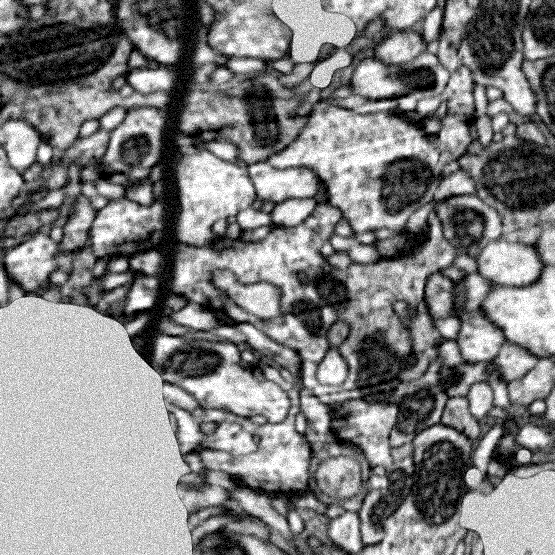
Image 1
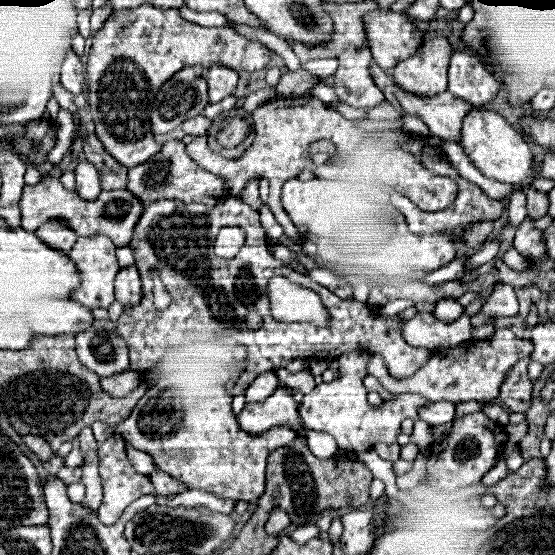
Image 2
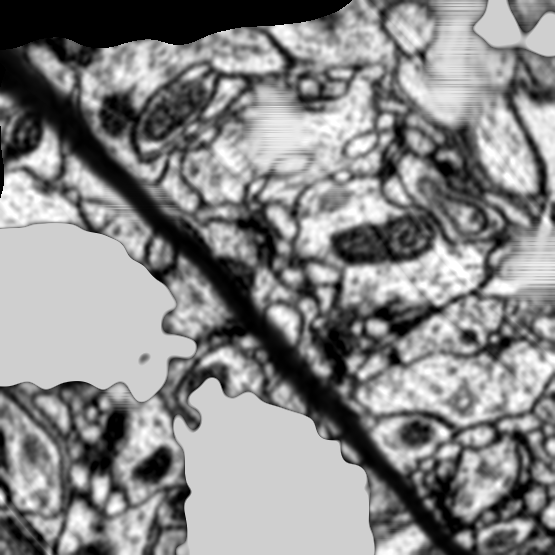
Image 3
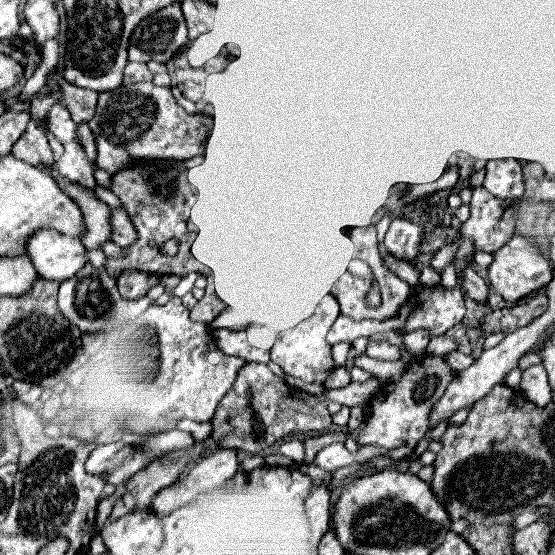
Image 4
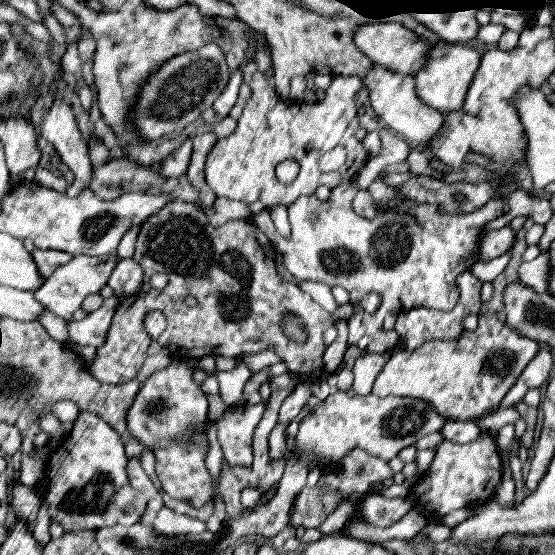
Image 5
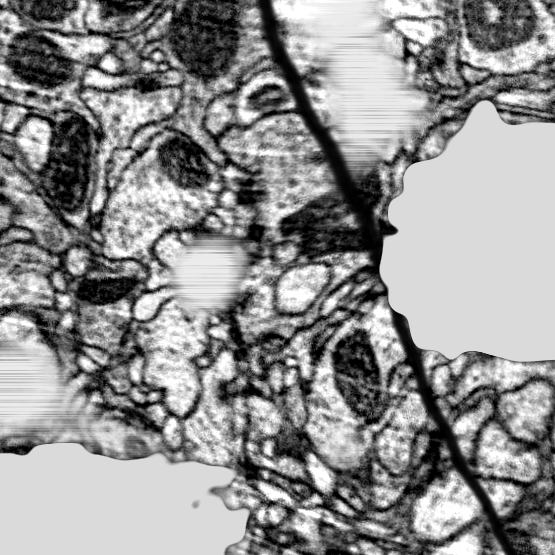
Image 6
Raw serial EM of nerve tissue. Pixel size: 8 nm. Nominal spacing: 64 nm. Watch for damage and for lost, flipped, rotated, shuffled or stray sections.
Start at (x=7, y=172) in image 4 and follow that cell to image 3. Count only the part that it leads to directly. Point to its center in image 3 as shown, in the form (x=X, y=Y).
(x=15, y=219)

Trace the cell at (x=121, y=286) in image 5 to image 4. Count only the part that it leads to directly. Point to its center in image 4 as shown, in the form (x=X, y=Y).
(x=124, y=233)

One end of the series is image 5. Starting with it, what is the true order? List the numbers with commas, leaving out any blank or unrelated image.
5, 3, 6, 2, 1, 4

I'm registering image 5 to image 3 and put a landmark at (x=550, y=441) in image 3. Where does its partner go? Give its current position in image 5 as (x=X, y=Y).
(x=520, y=439)

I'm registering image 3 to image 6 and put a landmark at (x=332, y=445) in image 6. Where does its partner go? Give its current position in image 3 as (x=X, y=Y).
(x=461, y=276)

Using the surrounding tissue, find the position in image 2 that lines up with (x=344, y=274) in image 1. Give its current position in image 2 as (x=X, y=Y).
(x=218, y=330)

